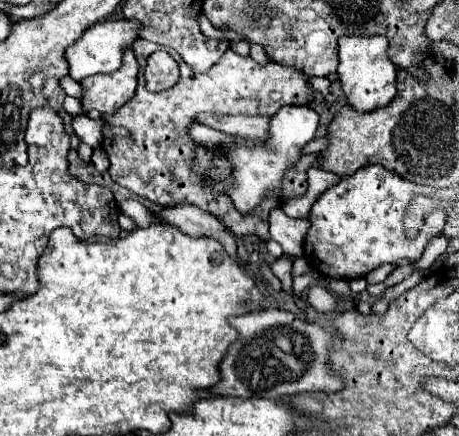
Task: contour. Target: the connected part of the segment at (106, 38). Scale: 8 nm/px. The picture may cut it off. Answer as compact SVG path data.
M118 19L118 21L100 21L92 27L88 27L78 41L74 41L66 49L66 61L70 67L70 77L76 81L82 81L84 77L96 75L96 73L112 73L122 65L122 55L126 49L132 47L132 43L138 39L142 25L138 21L130 19Z

